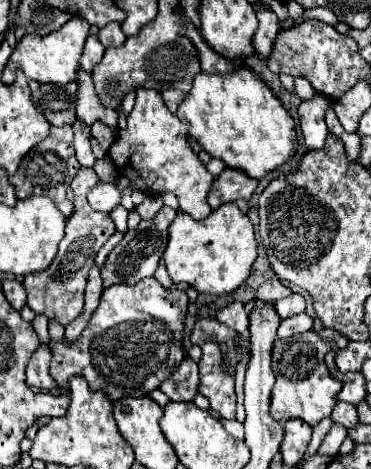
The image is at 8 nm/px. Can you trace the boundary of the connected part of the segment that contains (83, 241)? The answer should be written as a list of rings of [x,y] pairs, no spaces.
[[[94,168],[78,170],[78,174],[74,176],[74,180],[70,184],[74,190],[74,196],[76,196],[76,200],[74,200],[76,212],[66,222],[66,236],[60,242],[54,262],[42,272],[24,276],[24,288],[28,292],[28,306],[36,314],[44,314],[48,320],[58,322],[64,328],[84,312],[84,288],[86,288],[88,272],[90,272],[94,258],[96,258],[98,250],[102,248],[102,244],[116,232],[112,218],[104,212],[92,210],[88,204],[86,196],[96,184],[98,184],[98,176],[96,176]]]

